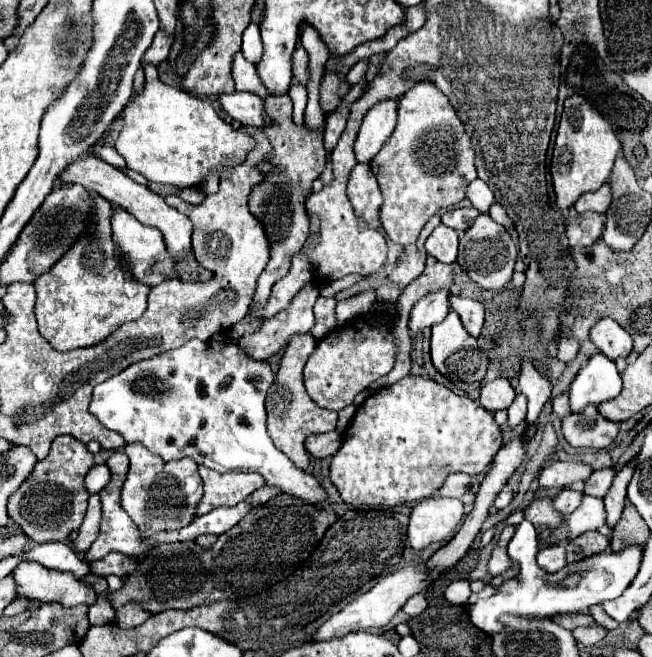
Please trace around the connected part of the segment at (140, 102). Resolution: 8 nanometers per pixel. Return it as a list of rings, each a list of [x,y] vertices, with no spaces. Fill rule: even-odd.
[[[153,65],[143,69],[147,75],[145,89],[125,105],[123,129],[115,141],[115,149],[125,159],[127,169],[141,173],[147,181],[195,187],[205,181],[211,169],[223,175],[227,167],[245,161],[247,151],[255,145],[247,133],[235,131],[225,123],[209,101],[161,83]]]

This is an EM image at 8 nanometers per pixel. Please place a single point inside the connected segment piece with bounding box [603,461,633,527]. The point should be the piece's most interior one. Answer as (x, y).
(614, 500)

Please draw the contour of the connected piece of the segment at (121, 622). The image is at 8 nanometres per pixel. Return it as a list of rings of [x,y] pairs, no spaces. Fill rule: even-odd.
[[[133,601],[115,611],[115,625],[121,629],[131,629],[131,627],[145,623],[149,619],[149,615],[151,613],[147,613],[147,609],[143,609],[139,603]]]

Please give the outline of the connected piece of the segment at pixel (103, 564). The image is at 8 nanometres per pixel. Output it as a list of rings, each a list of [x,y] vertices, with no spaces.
[[[109,553],[107,557],[103,557],[101,561],[91,563],[91,571],[95,575],[107,577],[107,575],[119,575],[119,577],[127,577],[129,573],[133,573],[137,567],[137,559],[125,557],[121,553]]]

